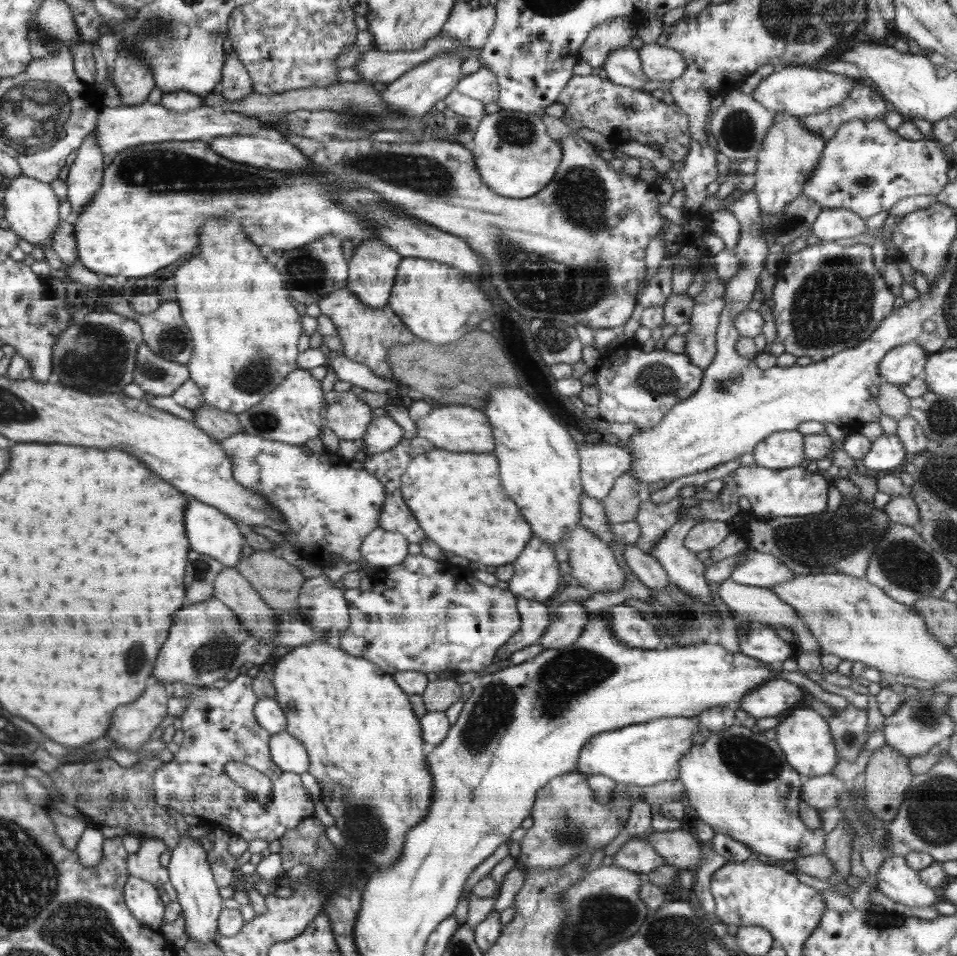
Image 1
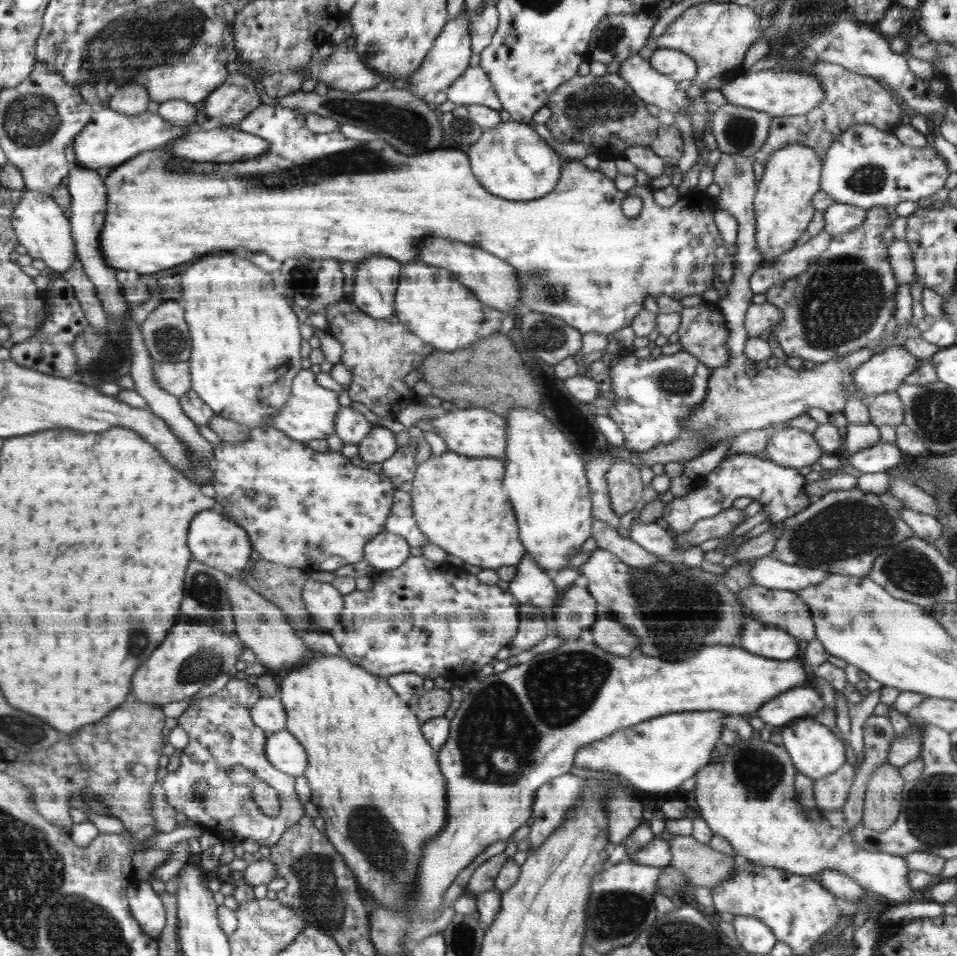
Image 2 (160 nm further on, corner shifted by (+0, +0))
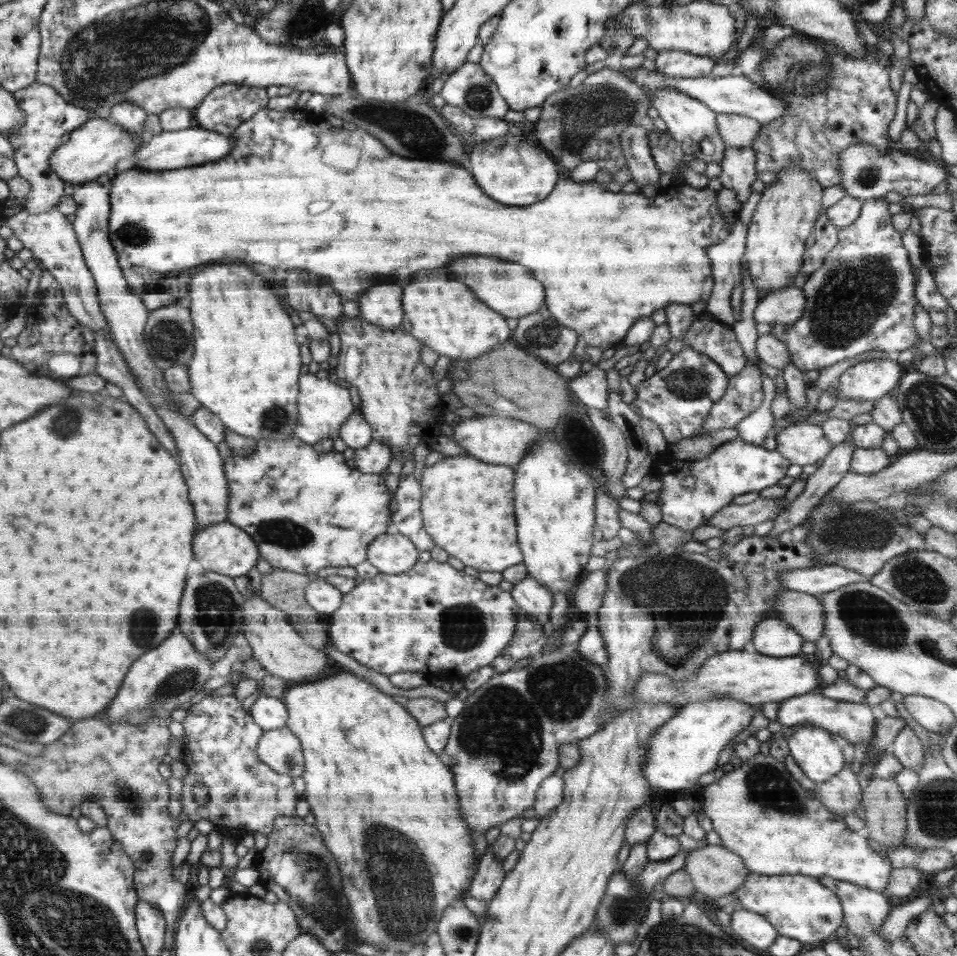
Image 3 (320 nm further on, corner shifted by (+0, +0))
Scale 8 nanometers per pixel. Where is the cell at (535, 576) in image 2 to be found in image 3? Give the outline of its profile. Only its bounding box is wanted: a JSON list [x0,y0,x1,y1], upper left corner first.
[510,574,554,624]

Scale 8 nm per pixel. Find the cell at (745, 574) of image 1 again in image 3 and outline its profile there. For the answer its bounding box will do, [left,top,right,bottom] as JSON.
[779,565,867,596]

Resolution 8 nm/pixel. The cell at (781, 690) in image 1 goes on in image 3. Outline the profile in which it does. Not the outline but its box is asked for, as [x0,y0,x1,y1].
[777,691,875,757]

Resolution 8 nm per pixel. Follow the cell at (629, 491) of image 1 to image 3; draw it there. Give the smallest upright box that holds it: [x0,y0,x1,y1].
[588,409,628,500]

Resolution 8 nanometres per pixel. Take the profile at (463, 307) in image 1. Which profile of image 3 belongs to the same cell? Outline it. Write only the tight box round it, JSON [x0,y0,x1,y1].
[401,274,512,359]

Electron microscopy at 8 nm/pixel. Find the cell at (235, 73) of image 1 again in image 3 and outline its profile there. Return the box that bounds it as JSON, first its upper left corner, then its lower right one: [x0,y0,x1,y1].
[196,84,268,136]

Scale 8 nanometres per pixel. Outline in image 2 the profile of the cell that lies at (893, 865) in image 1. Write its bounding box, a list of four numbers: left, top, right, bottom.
[694,737,915,904]

